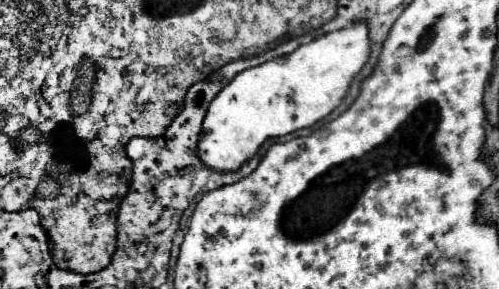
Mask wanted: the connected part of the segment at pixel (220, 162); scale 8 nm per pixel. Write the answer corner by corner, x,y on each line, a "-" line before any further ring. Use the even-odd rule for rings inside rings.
359,19
351,27
299,45
289,55
241,71
209,105
197,151
199,159
217,171
237,171
265,139
315,125
341,105
353,77
369,61
369,55
369,25

